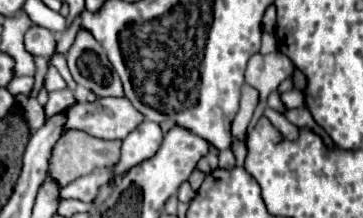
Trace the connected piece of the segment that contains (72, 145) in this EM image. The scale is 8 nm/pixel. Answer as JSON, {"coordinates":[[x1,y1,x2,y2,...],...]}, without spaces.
{"coordinates":[[73,130,61,136,53,148,49,172,59,186,67,186,79,176,91,174,97,168,111,168,119,162,121,140,101,140,87,132]]}

